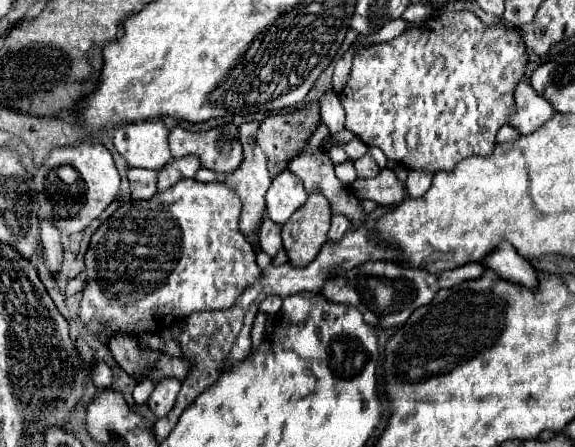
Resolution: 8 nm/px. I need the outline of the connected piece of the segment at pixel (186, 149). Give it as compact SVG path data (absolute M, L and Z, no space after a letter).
M175 126L169 134L169 148L173 158L195 154L201 158L201 166L215 172L231 172L239 166L243 150L237 138L237 128L217 128L209 132L187 132Z

